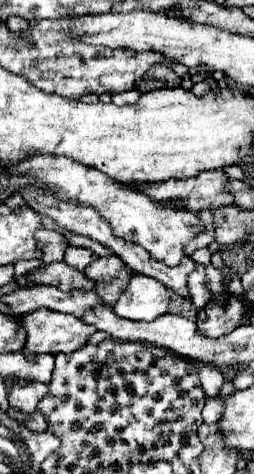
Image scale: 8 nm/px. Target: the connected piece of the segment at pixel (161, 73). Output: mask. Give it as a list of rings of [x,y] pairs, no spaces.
[[[165,64],[155,66],[155,70],[153,70],[153,78],[159,80],[159,82],[163,82],[163,84],[167,84],[167,88],[171,88],[171,86],[175,88],[175,86],[181,84],[181,78],[179,78],[171,68],[167,68]]]

